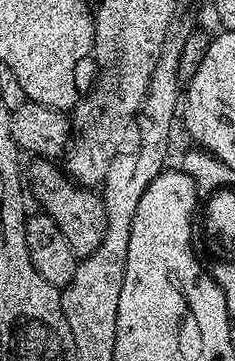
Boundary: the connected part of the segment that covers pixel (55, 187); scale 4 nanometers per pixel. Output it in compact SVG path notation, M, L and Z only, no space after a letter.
M35 154L31 157L33 163L33 182L26 186L26 194L40 192L44 212L50 216L63 232L70 248L78 258L87 258L104 240L108 217L102 196L90 188L80 187L79 184L67 180L62 174L57 175L45 164L43 155Z

